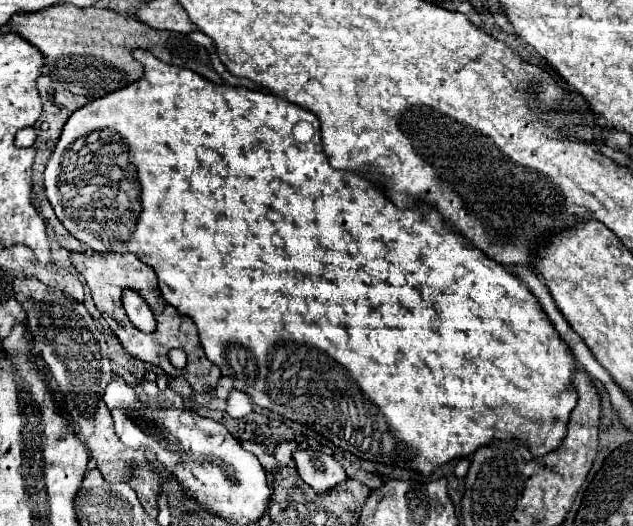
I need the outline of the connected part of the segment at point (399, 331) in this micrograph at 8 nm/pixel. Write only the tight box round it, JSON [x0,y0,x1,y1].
[45,50,577,476]

